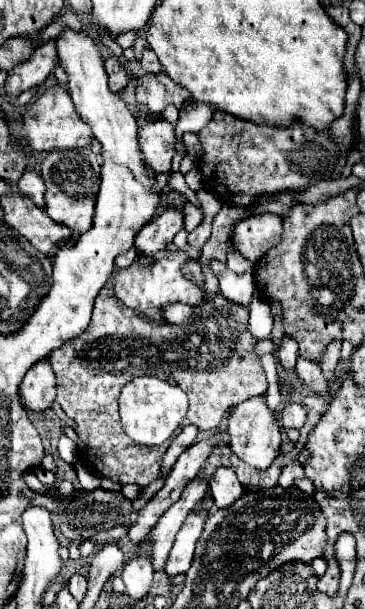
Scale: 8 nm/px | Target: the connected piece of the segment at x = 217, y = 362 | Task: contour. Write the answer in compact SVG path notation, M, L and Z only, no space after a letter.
M103 288L101 294L95 298L93 306L93 318L83 334L77 338L65 342L65 346L53 350L51 364L55 372L57 385L57 398L55 402L63 408L63 412L77 422L77 434L81 442L87 446L85 452L81 452L81 460L99 472L101 476L117 482L117 484L137 484L137 486L149 486L153 480L161 474L161 448L159 446L141 446L131 442L131 438L123 432L117 412L117 398L131 378L151 374L159 378L173 376L177 385L189 396L189 410L185 416L187 424L195 424L199 430L215 430L223 416L237 406L239 402L245 402L247 398L261 396L267 392L267 378L263 372L263 366L259 358L253 354L253 344L257 342L249 330L247 330L247 318L249 312L243 306L233 306L229 300L217 292L209 302L201 302L195 306L193 316L187 324L175 326L175 324L163 324L153 326L143 316L137 316L133 310L125 308L114 296L112 289Z

